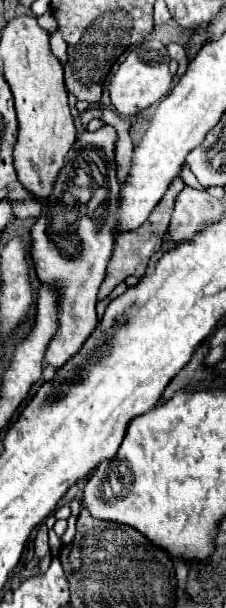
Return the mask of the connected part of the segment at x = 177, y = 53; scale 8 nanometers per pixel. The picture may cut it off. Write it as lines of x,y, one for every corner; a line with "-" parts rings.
171,43
167,45
166,48
170,58
178,61
179,67
176,73
176,77
180,79
181,76
185,74
189,63
186,56
186,51
184,47
178,43

